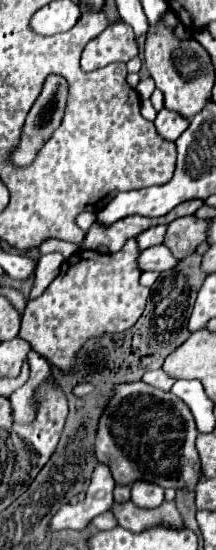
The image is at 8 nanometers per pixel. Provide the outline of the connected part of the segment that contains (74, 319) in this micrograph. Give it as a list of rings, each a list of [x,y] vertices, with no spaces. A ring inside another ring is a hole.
[[[130,238],[124,248],[120,252],[96,252],[96,250],[78,250],[76,254],[72,254],[62,266],[58,276],[50,282],[50,286],[34,300],[28,300],[26,310],[22,314],[22,328],[20,334],[26,342],[30,342],[32,350],[42,354],[46,360],[50,360],[54,366],[58,366],[64,372],[70,372],[74,366],[74,358],[78,348],[90,338],[90,336],[98,336],[102,332],[122,332],[128,330],[136,324],[136,320],[140,318],[140,314],[144,312],[146,300],[150,290],[138,284],[140,278],[140,270],[136,266],[136,258],[138,258],[140,248],[136,246],[136,240]],[[36,310],[38,316],[42,316],[46,322],[36,322]]]

